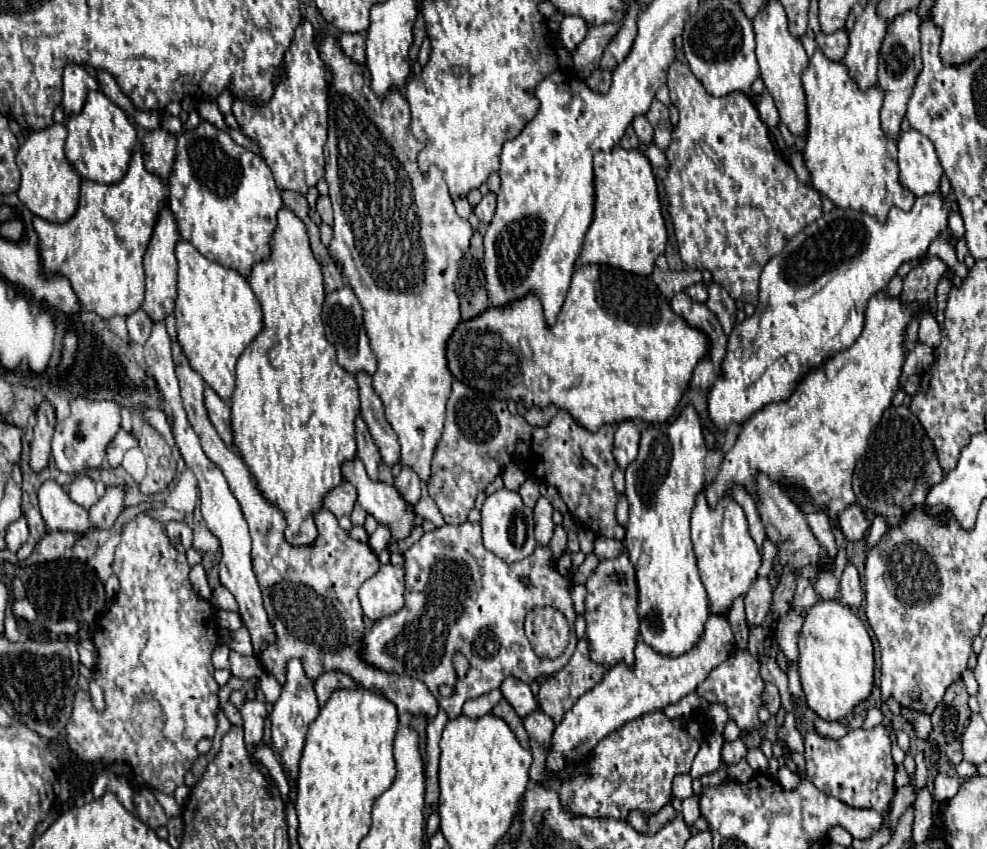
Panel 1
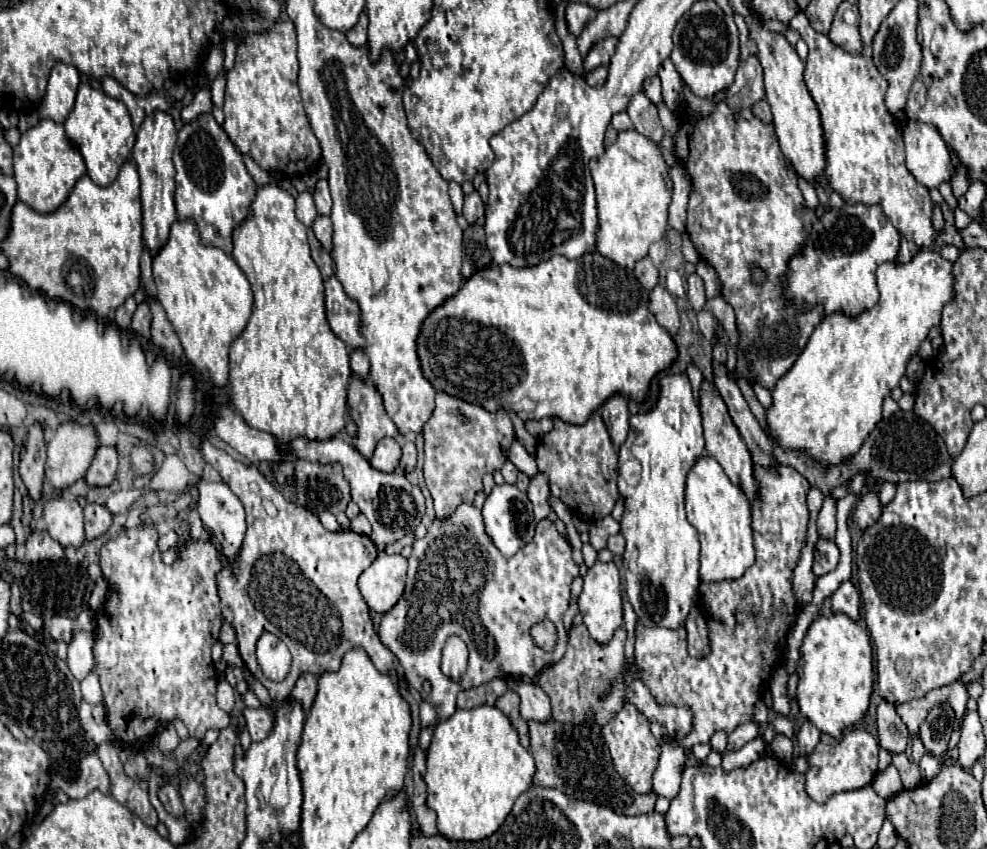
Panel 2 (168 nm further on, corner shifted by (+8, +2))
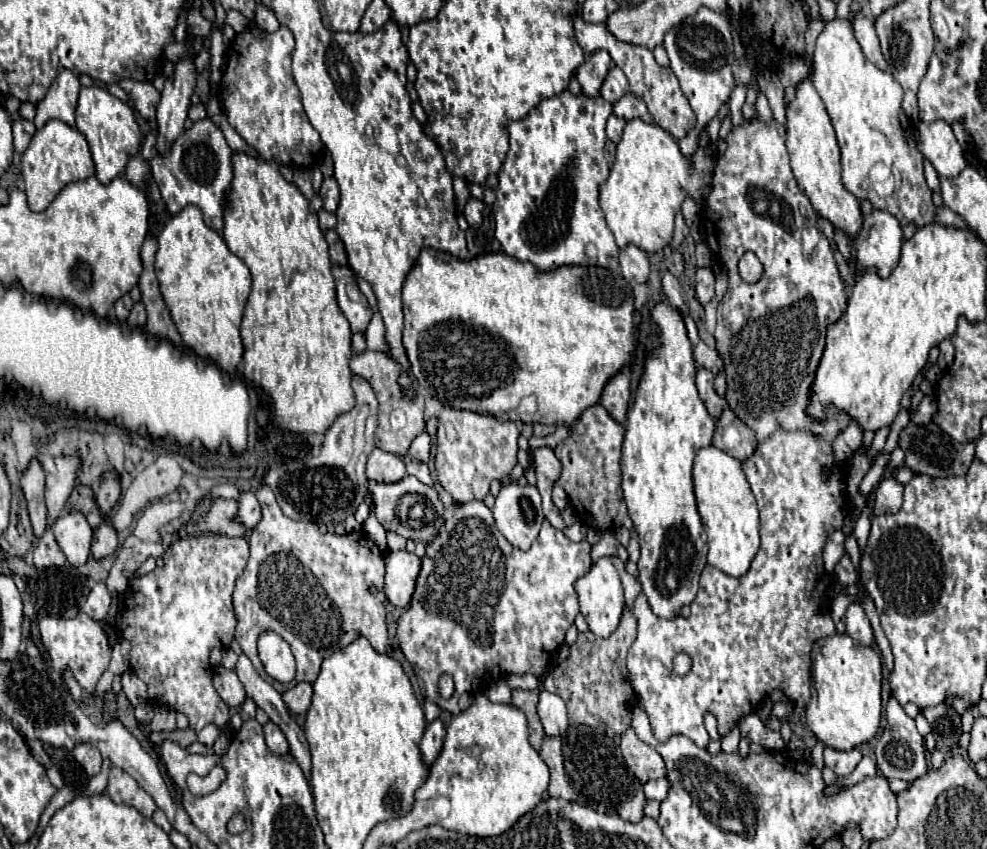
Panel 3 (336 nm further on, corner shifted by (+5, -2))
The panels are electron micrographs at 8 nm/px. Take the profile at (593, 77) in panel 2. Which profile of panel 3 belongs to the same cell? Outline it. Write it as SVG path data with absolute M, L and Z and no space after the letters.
M618 66L610 68L610 72L608 72L608 76L604 78L604 84L602 84L602 88L600 88L600 96L602 96L604 100L608 100L608 102L616 102L616 100L620 100L626 92L628 92L628 80L626 80L624 72L622 72Z

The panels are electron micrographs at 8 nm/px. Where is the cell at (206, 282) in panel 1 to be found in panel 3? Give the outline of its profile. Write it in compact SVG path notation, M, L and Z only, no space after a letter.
M186 206L182 212L166 220L158 236L156 276L162 298L184 344L198 356L212 358L222 370L234 372L242 362L244 352L238 330L250 296L252 278L246 264L204 224L200 208Z

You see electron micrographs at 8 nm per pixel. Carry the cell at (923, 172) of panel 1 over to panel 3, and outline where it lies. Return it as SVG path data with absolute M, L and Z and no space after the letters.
M936 120L936 122L930 122L930 124L920 122L918 130L916 130L916 148L934 166L934 170L938 172L940 178L954 178L966 168L964 152L960 148L960 144L956 142L950 124L946 124L944 120Z

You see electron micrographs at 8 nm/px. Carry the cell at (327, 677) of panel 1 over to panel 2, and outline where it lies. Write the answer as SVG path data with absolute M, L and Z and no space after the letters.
M301 674L293 692L291 692L291 698L295 702L299 702L305 712L309 712L313 700L315 700L315 692L317 692L317 676L315 674Z

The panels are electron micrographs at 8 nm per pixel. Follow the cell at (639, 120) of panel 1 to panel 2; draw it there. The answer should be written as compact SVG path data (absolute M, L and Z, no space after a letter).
M617 112L613 118L611 118L611 126L615 130L631 130L633 124L631 124L631 118L625 114L625 112Z

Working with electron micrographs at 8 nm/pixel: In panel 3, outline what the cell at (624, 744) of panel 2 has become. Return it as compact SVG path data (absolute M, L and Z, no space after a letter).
M628 728L622 734L620 750L624 756L624 762L634 772L634 776L640 780L640 784L646 784L652 778L664 778L666 766L662 762L662 756L652 748L646 746L632 728Z

